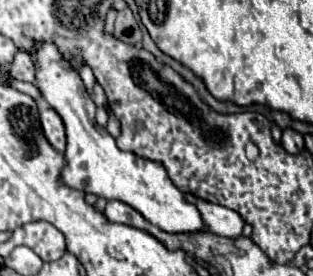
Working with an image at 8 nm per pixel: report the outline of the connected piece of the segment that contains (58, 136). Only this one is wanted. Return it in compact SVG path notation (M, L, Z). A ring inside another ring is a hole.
M46 107L40 111L40 123L42 123L42 129L50 141L50 145L64 153L66 149L66 133L64 133L64 123L60 119L60 115L52 109L52 107Z

